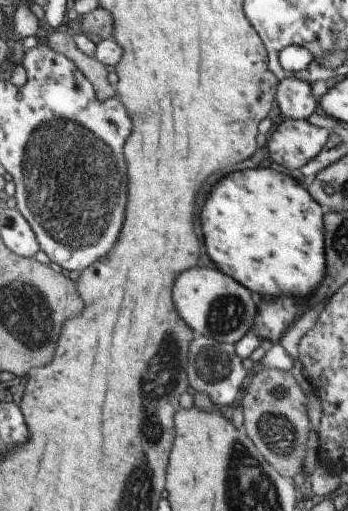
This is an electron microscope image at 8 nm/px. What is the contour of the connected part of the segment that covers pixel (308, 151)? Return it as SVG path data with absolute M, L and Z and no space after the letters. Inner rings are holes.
M307 119L284 120L279 125L276 125L276 129L267 140L269 158L276 165L284 167L284 169L300 169L313 157L316 157L316 154L324 147L328 138L329 131L327 129L311 125Z

